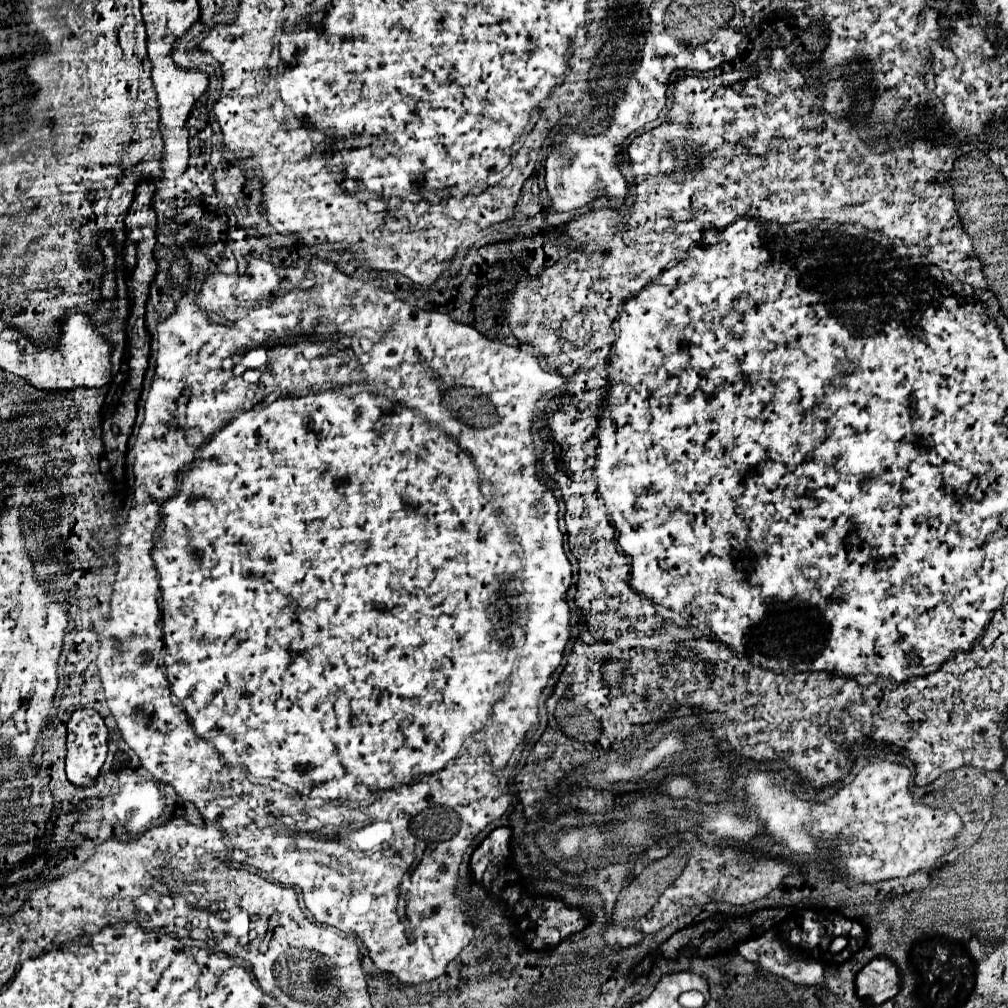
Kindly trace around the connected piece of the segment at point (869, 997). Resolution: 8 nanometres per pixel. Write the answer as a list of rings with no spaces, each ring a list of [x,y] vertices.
[[[887,956],[871,960],[857,974],[857,996],[867,1004],[883,1004],[899,992],[899,968]]]

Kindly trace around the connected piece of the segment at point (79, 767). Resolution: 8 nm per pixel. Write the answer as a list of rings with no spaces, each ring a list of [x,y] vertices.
[[[75,710],[67,724],[67,778],[75,786],[95,782],[107,754],[107,726],[95,710]]]

